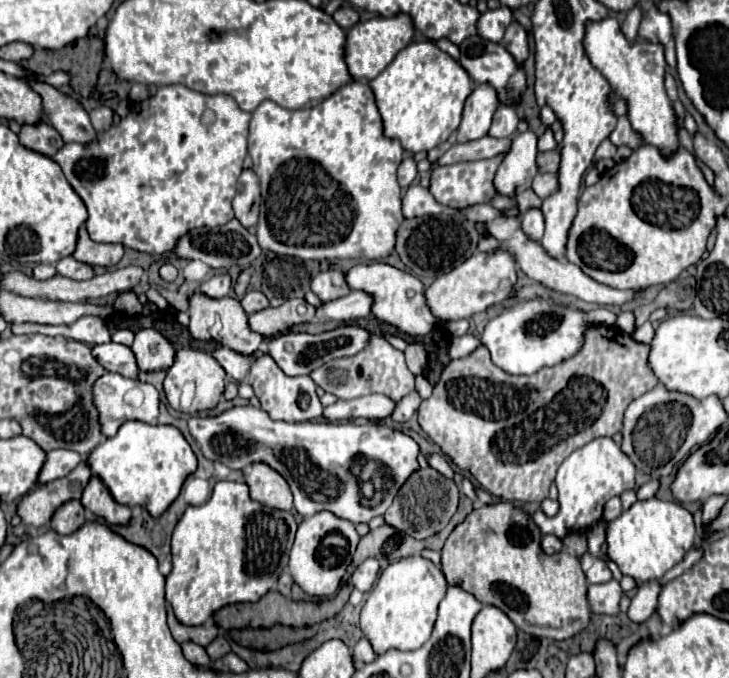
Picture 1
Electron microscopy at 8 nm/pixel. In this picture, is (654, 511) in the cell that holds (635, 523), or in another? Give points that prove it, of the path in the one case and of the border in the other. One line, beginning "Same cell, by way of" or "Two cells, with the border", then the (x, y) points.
Same cell, by way of (646, 520)

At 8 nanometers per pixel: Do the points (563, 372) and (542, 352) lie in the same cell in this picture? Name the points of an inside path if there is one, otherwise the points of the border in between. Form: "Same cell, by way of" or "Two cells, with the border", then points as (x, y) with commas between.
Two cells, with the border (526, 375), (536, 373), (543, 366), (557, 365), (580, 350)

